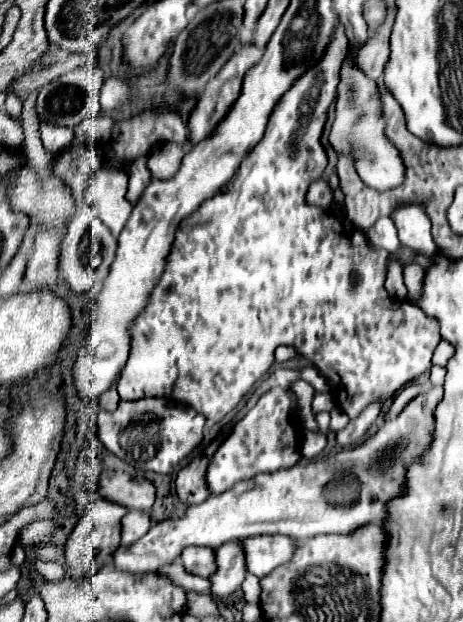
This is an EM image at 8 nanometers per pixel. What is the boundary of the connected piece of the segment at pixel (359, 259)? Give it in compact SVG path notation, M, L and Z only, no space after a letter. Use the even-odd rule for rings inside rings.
M338 25L338 31L334 33L334 43L330 43L330 47L326 49L322 63L316 63L314 67L310 67L310 71L306 71L306 75L302 75L302 79L298 79L298 83L294 83L294 89L290 89L290 91L286 91L286 95L282 95L282 103L278 103L278 107L274 107L274 115L270 115L270 127L266 127L266 135L262 137L262 143L258 143L258 147L254 147L254 151L250 151L250 155L246 155L246 159L242 161L242 167L238 169L238 175L234 175L234 179L230 179L230 183L226 183L226 187L222 191L218 191L218 195L214 199L208 199L206 203L202 203L202 207L198 207L198 211L194 211L190 217L186 217L182 221L182 227L178 229L178 235L176 235L174 251L170 253L166 271L164 271L158 287L152 293L152 301L146 307L146 311L140 313L132 325L134 339L132 339L130 359L128 359L126 367L122 369L118 385L116 385L118 395L120 395L118 405L120 405L120 401L168 397L176 403L184 403L184 405L194 407L196 411L202 411L202 415L206 415L208 421L218 423L240 403L240 399L252 389L252 385L270 371L270 367L274 363L274 349L278 345L292 345L292 347L298 347L298 351L318 367L318 371L328 379L328 385L330 385L338 405L342 407L342 411L346 411L346 415L350 419L354 419L362 413L362 409L368 403L372 403L376 399L392 397L400 387L404 387L408 381L420 377L424 371L428 371L432 367L432 353L440 341L438 321L434 317L428 317L426 313L422 313L416 305L412 305L408 301L400 303L388 295L388 291L384 289L388 251L370 247L366 241L366 235L362 231L358 231L356 227L352 229L352 225L348 225L346 221L342 223L336 217L330 217L320 207L310 207L304 199L308 185L312 181L320 179L322 171L328 165L326 151L320 145L320 135L322 135L322 129L326 123L326 111L332 105L334 95L336 95L338 63L342 63L342 51L346 51L346 39L342 39L342 25ZM352 271L362 273L360 283L356 287L350 281Z

